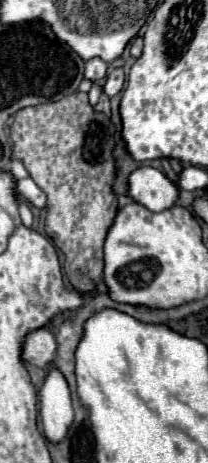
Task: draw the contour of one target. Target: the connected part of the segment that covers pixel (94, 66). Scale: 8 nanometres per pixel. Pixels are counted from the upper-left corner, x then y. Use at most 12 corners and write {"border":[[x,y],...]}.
{"border":[[87,60],[85,78],[97,82],[107,74],[107,62]]}

